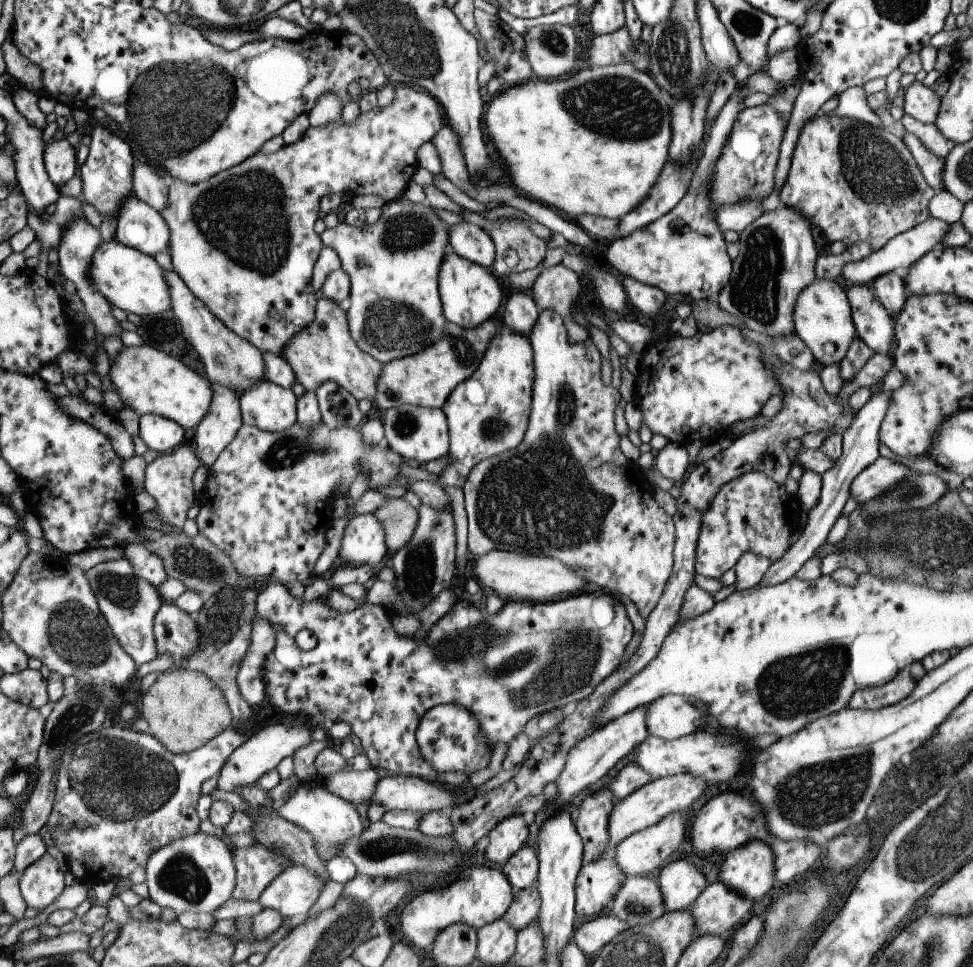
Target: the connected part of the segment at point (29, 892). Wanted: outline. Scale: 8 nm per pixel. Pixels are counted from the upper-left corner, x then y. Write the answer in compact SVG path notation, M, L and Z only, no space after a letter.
M50 854L42 855L40 860L28 865L23 870L19 889L32 913L40 913L48 908L58 896L66 891L65 872L60 869L58 862Z

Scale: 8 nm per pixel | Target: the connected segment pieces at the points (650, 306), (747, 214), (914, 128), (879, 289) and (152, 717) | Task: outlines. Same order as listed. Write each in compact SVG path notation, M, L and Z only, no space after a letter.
M630 277L620 279L629 298L629 308L641 310L644 314L656 314L666 303L667 295L663 290Z
M742 200L732 206L720 206L715 215L722 234L729 230L741 233L754 220L760 218L764 212L761 200Z
M904 113L904 117L900 122L902 122L906 131L915 134L916 138L922 141L922 144L926 146L926 150L930 150L938 158L944 158L947 154L950 154L950 150L955 146L953 142L946 140L940 134L935 124L920 122L920 120L916 120L916 118L906 113Z
M901 272L882 274L872 282L871 287L874 289L876 298L891 315L902 312L907 296Z
M178 667L157 675L154 684L142 694L139 711L148 722L147 733L172 754L191 753L235 724L224 692L202 672Z

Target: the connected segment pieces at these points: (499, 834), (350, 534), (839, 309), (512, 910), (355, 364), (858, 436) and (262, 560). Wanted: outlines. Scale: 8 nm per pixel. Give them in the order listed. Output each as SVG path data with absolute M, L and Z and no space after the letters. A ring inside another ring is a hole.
M525 815L508 816L492 828L485 848L485 856L492 864L505 865L514 852L526 845L529 820Z
M373 513L351 515L340 542L341 564L376 566L390 550L386 546L386 532Z
M816 277L810 286L806 286L800 292L794 312L792 312L792 322L794 322L794 332L810 348L814 358L824 364L824 367L830 364L839 364L846 356L846 352L857 334L847 292L836 281L826 278ZM824 346L830 346L834 350L826 352Z
M536 884L530 888L518 890L514 893L514 900L510 908L502 915L502 919L519 931L524 926L528 926L530 922L537 921L540 905L541 900Z
M328 298L317 300L314 320L290 338L283 346L281 355L292 367L297 382L307 392L315 392L326 380L330 380L345 388L357 401L374 401L376 382L380 378L383 364L362 352L350 334L346 311Z
M874 391L872 398L864 404L864 408L857 410L850 428L843 434L842 454L836 460L836 464L821 474L821 494L816 506L807 513L806 524L803 525L803 533L790 548L776 561L770 565L758 586L776 586L782 584L790 578L794 578L802 566L814 556L814 553L826 542L828 534L838 517L842 513L842 508L850 496L850 487L854 479L868 468L878 457L880 444L879 428L886 416L890 404L889 392Z
M321 421L316 428L306 430L296 422L282 432L268 432L253 424L242 424L230 444L209 467L205 490L210 500L202 504L195 521L199 532L230 556L243 582L269 576L284 585L289 582L305 584L326 546L326 532L334 520L334 502L349 494L352 482L363 470L361 467L368 472L370 490L379 491L398 478L403 462L403 458L385 442L365 445L362 432L357 427L338 426L330 430Z

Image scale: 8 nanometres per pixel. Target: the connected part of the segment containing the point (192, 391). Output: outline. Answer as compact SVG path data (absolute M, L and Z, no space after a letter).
M142 344L122 346L111 363L110 377L124 405L140 417L153 414L178 422L182 428L194 428L206 416L212 398L210 381L185 366L179 358Z

